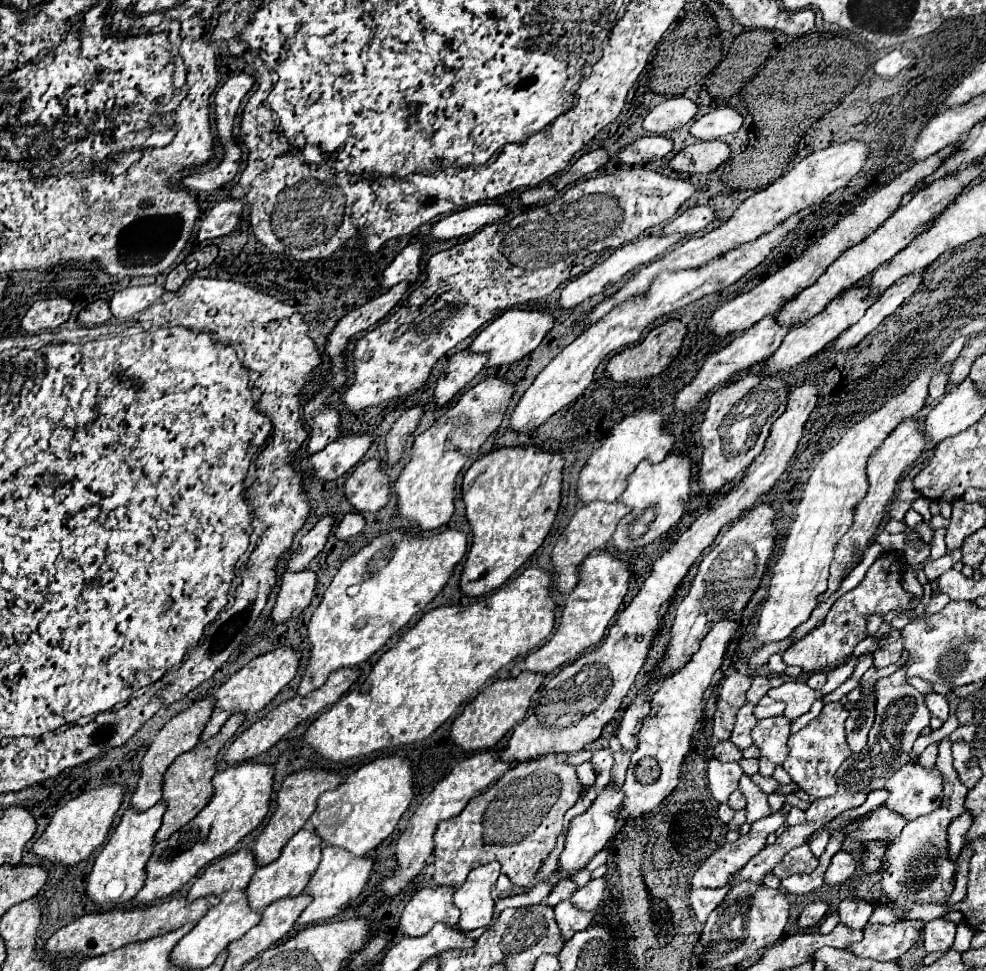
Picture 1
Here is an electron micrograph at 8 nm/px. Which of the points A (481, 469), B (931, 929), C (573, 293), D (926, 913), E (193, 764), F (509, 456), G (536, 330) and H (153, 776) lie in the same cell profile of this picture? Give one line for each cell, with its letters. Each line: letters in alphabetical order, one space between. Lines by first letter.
A F
B
C
D
E
G
H

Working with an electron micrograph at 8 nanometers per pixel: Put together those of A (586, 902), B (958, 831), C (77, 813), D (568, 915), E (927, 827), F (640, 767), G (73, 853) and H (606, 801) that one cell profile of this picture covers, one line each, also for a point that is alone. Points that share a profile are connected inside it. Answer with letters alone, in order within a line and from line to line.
A
B
C G
D
E
F
H

